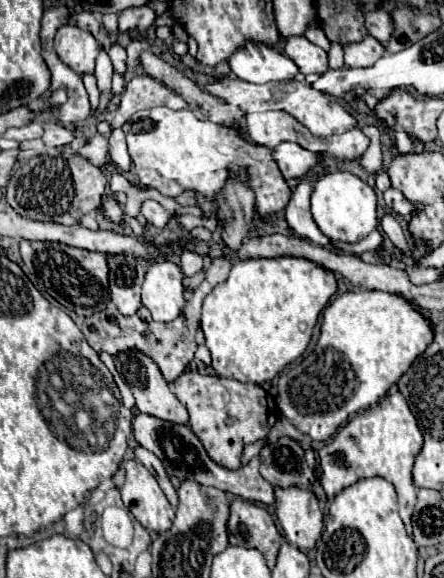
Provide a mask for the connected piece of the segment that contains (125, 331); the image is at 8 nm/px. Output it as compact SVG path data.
M215 260L211 264L205 280L201 282L201 286L195 288L197 292L193 292L193 296L185 304L185 312L179 318L175 318L173 322L167 322L167 324L155 322L151 318L151 314L147 312L147 308L139 308L135 316L123 316L123 314L119 314L119 310L113 304L109 304L107 310L95 312L89 318L85 318L81 332L85 334L85 340L91 344L91 348L97 352L109 352L111 356L115 356L127 348L139 348L141 352L147 352L147 356L151 356L157 362L163 378L167 382L173 382L185 372L187 364L193 360L193 354L197 350L195 332L199 328L201 302L217 284L221 284L227 278L229 270L231 270L231 264L227 264L227 260Z

